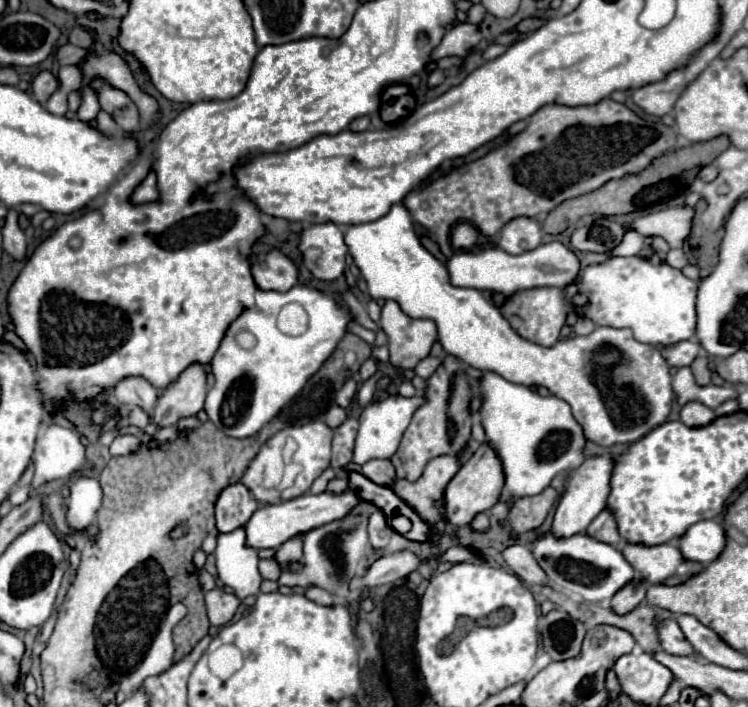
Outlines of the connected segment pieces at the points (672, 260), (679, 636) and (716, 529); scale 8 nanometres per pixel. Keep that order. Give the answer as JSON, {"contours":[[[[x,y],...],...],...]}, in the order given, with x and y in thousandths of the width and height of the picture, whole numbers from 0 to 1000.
{"contours":[[[[896,352],[889,371],[896,376],[916,376],[920,373],[917,361],[912,352]]],[[[880,861],[877,867],[880,878],[880,895],[882,895],[882,915],[896,926],[914,926],[914,929],[930,929],[928,915],[917,907],[914,895],[909,893],[906,881],[901,878],[898,867]]],[[[944,734],[925,743],[914,760],[904,762],[904,771],[917,791],[952,796],[971,774],[971,754],[960,737]]]]}

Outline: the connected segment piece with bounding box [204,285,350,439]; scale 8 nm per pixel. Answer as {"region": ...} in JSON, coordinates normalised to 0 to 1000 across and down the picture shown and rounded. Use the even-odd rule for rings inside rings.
{"region":[[[396,403],[382,414],[374,412],[342,412],[342,437],[329,437],[318,454],[313,454],[289,496],[281,522],[289,536],[278,553],[273,581],[278,593],[305,618],[329,621],[345,612],[366,587],[388,570],[409,545],[409,539],[425,525],[425,519],[441,505],[452,482],[465,468],[465,437],[455,434],[444,417],[422,412],[417,406]],[[382,429],[401,429],[412,443],[412,468],[401,477],[380,474],[369,463],[369,446]],[[318,468],[334,468],[345,485],[340,494],[321,494],[313,482]]]}

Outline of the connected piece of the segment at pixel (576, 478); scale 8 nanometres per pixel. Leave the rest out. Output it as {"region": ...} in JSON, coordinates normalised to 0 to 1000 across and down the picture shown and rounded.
{"region":[[[794,644],[786,646],[773,663],[762,669],[762,678],[757,683],[754,700],[746,709],[741,740],[738,740],[738,754],[741,760],[765,760],[767,754],[781,754],[789,737],[810,717],[810,703],[816,697],[816,672],[818,672],[821,652],[818,646],[807,644]]]}

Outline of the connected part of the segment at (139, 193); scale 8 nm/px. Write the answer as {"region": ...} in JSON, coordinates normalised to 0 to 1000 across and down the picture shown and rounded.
{"region":[[[198,245],[198,250],[182,264],[182,270],[176,273],[176,284],[179,287],[198,287],[198,284],[209,284],[211,281],[211,267],[209,267],[209,248]]]}

